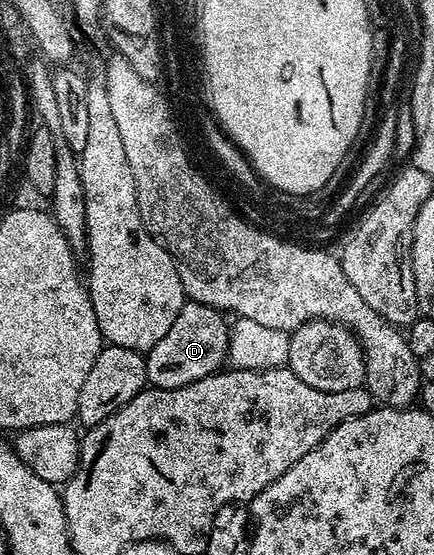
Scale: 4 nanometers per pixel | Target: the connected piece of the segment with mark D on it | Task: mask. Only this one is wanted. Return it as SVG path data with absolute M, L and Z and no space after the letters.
M192 300L186 301L184 308L175 316L175 324L167 331L167 336L155 344L145 354L145 380L150 387L159 390L170 390L171 388L183 388L195 380L203 380L207 376L216 374L222 369L227 358L229 348L229 327L230 323L225 322L226 315L220 310L211 308L207 304L199 304Z

